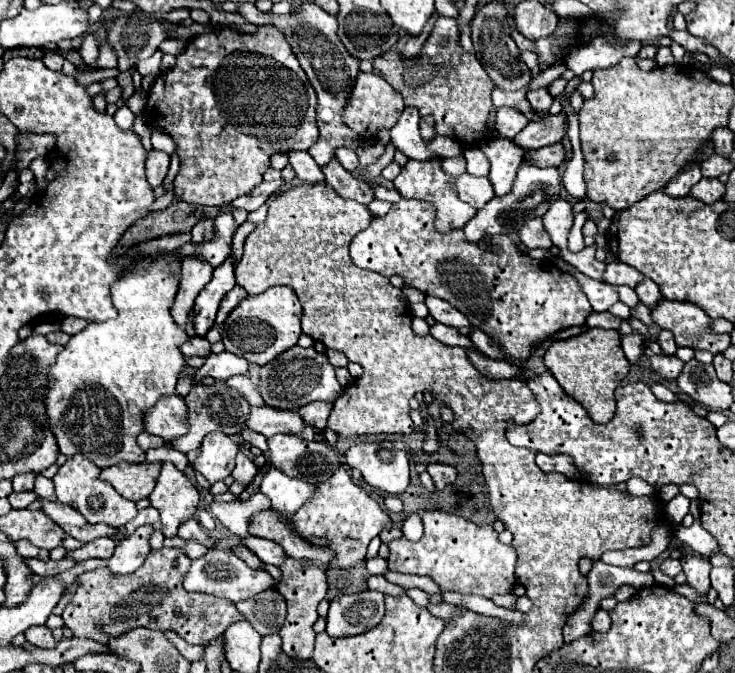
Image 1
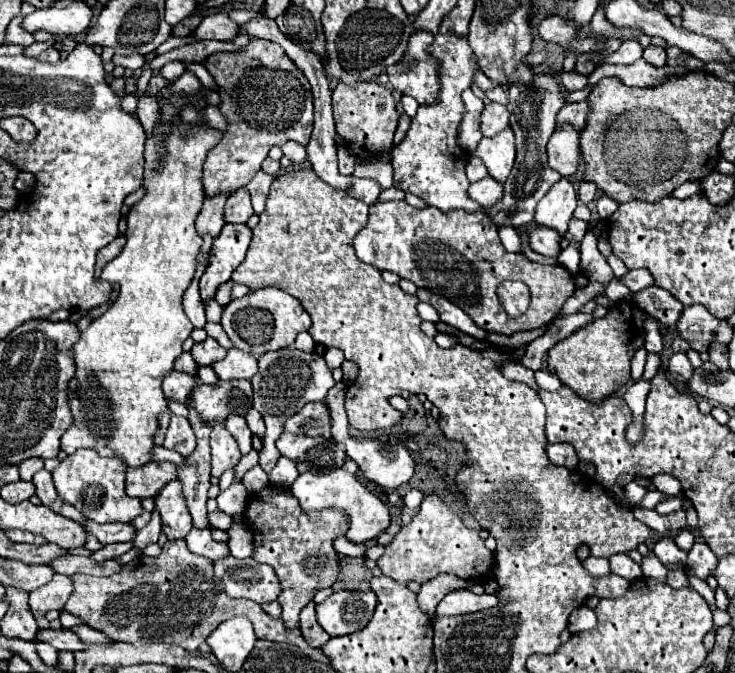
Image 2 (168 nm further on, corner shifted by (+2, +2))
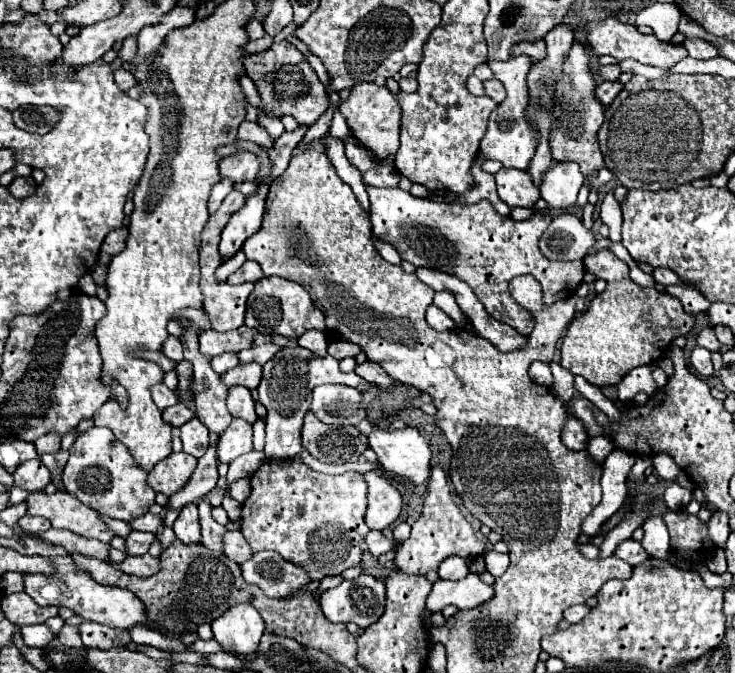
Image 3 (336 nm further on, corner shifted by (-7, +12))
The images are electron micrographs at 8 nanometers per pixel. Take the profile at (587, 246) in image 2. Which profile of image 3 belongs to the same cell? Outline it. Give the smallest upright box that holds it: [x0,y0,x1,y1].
[560,250,694,386]

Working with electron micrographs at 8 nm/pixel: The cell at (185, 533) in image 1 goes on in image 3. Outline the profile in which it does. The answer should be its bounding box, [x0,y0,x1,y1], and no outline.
[224,532,252,564]

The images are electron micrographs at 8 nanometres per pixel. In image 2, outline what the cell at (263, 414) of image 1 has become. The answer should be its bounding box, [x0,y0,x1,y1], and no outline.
[285,402,331,438]

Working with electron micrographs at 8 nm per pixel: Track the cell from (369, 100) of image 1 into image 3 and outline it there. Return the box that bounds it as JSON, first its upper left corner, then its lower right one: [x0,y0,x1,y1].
[340,82,402,160]

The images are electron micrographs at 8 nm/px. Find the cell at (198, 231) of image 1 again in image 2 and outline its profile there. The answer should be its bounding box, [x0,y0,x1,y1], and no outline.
[197,192,231,238]

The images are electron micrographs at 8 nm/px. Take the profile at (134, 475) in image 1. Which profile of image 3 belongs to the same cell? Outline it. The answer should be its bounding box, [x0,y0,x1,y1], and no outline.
[148,452,196,496]

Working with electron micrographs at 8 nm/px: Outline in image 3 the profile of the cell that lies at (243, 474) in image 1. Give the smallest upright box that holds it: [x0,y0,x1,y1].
[228,386,258,424]

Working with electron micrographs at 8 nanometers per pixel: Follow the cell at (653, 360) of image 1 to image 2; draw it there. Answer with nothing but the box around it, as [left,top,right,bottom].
[669,352,693,382]

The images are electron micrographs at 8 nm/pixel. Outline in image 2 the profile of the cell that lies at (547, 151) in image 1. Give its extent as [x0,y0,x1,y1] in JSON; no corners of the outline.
[547,124,579,176]

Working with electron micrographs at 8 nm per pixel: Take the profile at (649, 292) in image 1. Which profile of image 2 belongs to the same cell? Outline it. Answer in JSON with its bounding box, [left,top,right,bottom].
[633,286,685,326]

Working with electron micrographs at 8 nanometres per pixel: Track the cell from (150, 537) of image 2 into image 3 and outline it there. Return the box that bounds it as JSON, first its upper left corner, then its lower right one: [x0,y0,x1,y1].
[166,446,218,510]

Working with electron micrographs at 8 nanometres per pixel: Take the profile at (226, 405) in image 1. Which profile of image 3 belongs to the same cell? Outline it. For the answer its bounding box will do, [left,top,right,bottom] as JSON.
[220,364,262,390]

